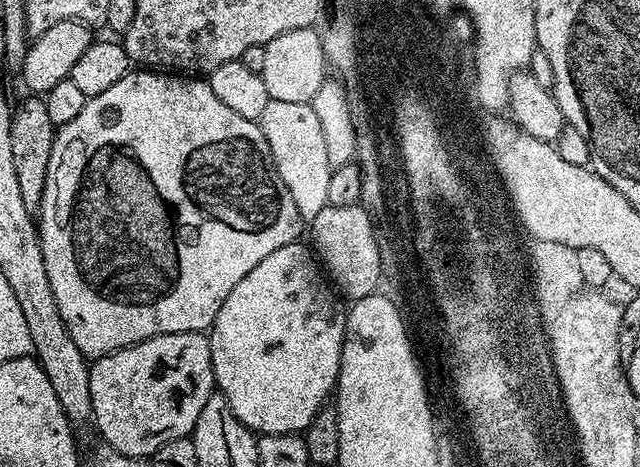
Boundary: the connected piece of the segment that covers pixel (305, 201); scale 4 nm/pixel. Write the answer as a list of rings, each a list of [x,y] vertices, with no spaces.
[[[269,99],[259,123],[267,138],[267,146],[271,146],[271,158],[275,162],[275,170],[283,186],[291,190],[295,210],[299,210],[302,221],[312,222],[319,214],[319,210],[323,210],[329,203],[327,182],[331,182],[327,149],[323,143],[323,130],[319,127],[319,118],[312,103],[300,104]]]

